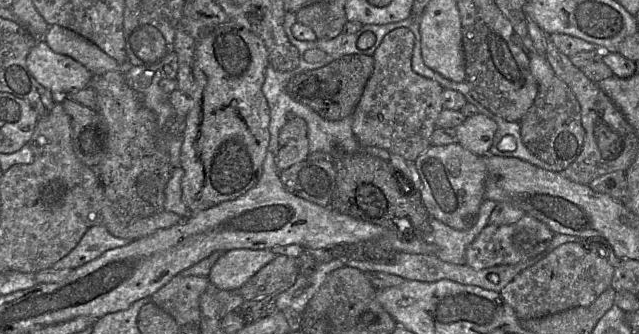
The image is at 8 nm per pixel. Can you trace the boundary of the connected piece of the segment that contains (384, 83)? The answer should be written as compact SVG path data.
M403 27L394 29L384 36L373 55L374 70L352 113L353 133L361 146L380 147L409 161L415 161L432 145L431 136L437 127L437 118L444 109L442 105L444 88L436 81L417 74L411 67L414 42L414 34Z

